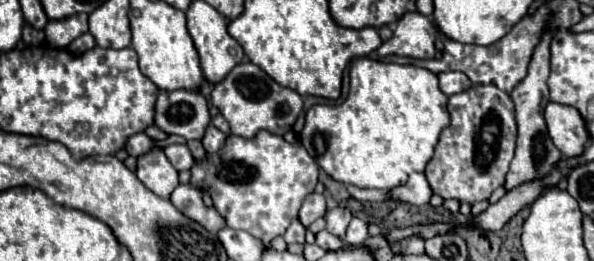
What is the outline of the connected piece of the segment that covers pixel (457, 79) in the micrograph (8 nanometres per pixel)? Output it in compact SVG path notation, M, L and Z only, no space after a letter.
M442 72L438 74L438 78L440 78L440 90L448 96L464 92L472 86L470 78L464 72Z

